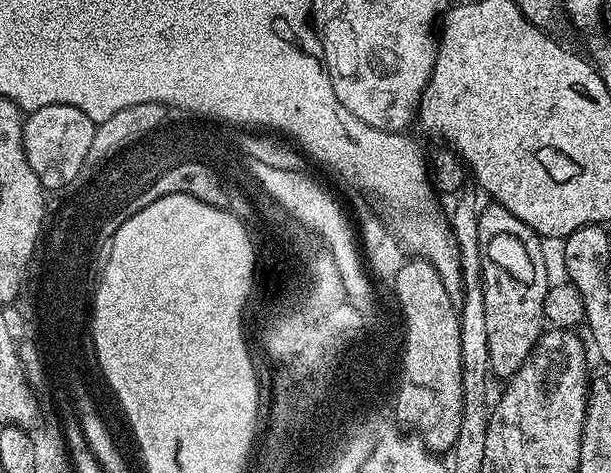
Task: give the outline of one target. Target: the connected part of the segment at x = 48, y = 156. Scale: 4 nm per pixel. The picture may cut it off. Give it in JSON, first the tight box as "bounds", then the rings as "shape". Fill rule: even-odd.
{"bounds":[21,105,98,191],"shape":[[[66,105],[39,107],[24,118],[21,126],[23,131],[21,146],[25,149],[31,169],[35,171],[46,191],[64,190],[67,185],[76,182],[82,176],[81,168],[89,161],[91,143],[95,143],[97,126],[98,122],[83,115],[79,107]]]}

